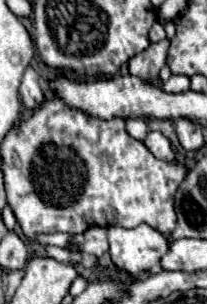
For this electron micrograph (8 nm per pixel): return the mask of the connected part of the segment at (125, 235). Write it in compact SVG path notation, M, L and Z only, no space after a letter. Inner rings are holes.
M139 224L135 228L109 226L107 242L115 266L127 270L131 276L141 276L157 268L169 250L169 238L149 224Z

